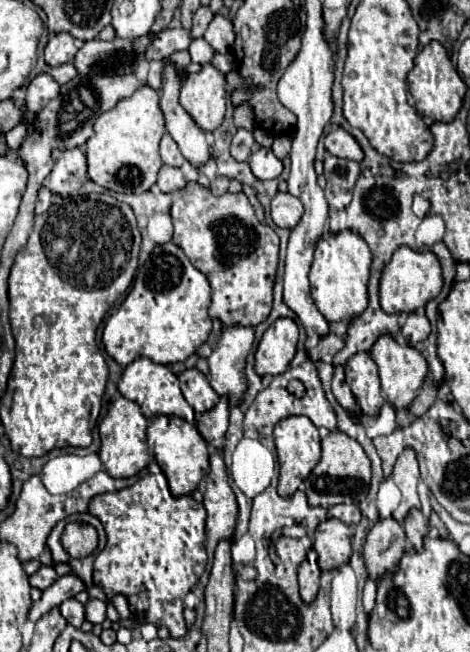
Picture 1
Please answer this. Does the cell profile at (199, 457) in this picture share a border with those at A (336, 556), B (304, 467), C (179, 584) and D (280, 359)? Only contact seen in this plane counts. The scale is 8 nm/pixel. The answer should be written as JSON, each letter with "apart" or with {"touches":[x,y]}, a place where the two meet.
{"A":"apart","B":"apart","C":{"touches":[170,488]},"D":"apart"}

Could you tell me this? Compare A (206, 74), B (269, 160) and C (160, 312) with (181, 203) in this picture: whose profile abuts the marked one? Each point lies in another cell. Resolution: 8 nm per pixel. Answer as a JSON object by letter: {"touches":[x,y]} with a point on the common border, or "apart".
{"A":"apart","B":"apart","C":{"touches":[200,272]}}

